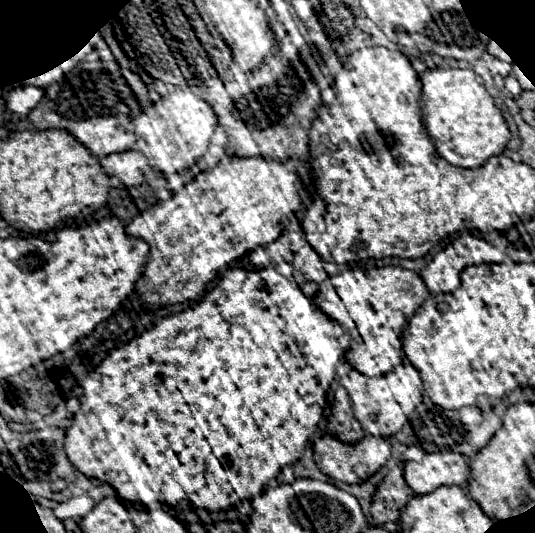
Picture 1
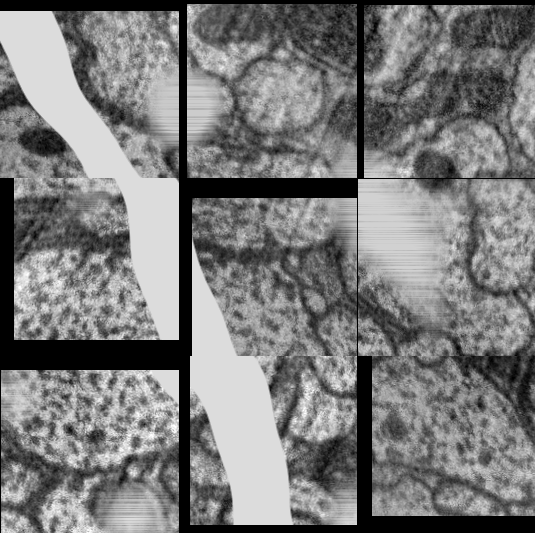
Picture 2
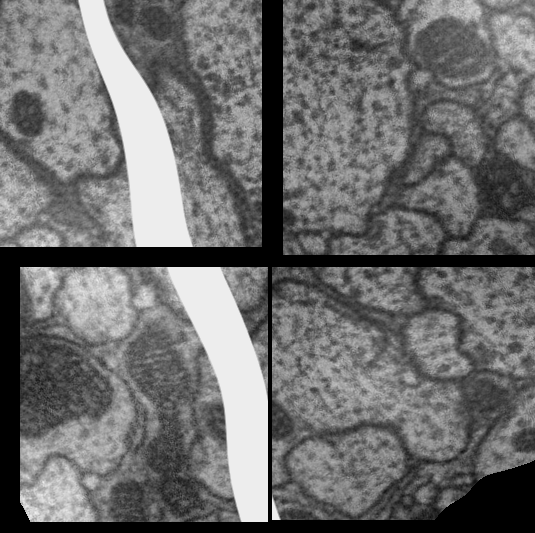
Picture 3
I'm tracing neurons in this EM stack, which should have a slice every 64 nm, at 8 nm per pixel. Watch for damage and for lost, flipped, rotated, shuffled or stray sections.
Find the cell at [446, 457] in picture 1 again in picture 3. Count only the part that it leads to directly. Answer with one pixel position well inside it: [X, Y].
[515, 137]

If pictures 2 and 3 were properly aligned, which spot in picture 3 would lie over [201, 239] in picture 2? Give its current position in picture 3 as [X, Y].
[205, 152]

